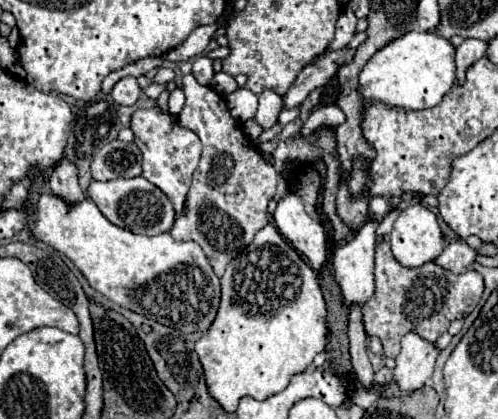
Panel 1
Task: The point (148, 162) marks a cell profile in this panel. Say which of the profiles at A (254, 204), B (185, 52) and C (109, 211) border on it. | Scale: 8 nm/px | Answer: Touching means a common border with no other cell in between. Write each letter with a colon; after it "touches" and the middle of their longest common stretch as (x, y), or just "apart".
A: touches (197, 164)
B: apart
C: touches (161, 191)

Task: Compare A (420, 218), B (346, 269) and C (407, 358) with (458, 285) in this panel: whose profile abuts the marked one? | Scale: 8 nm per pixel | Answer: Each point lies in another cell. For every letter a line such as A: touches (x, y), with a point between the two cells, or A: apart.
A: touches (401, 263)
B: touches (373, 274)
C: touches (417, 335)

